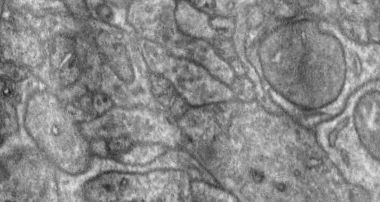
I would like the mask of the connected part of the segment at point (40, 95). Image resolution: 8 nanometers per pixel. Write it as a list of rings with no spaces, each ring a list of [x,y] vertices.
[[[43,88],[34,93],[27,104],[25,126],[39,149],[57,166],[69,173],[84,172],[92,157],[90,141],[80,132],[79,124],[66,110],[65,104],[52,92]]]

